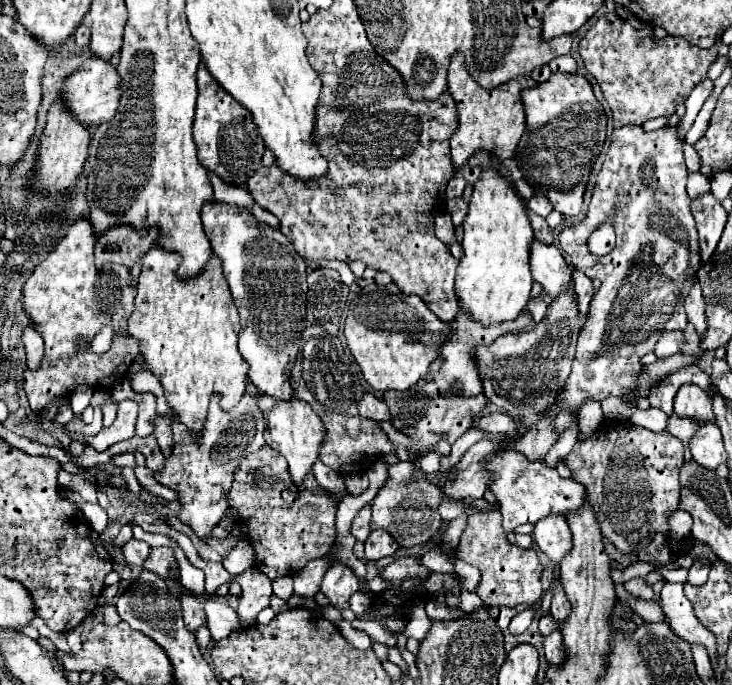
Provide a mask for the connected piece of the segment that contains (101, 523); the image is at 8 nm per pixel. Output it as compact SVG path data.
M82 503L79 506L79 509L82 511L84 518L90 526L99 534L106 528L106 518L108 515L106 511L101 508L98 504L91 503Z

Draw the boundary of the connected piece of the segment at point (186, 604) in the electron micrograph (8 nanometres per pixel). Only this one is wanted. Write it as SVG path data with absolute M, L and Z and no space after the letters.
M182 593L180 595L180 603L182 603L183 620L188 631L196 633L202 625L206 625L206 615L204 615L204 607L198 601L198 597L190 595L190 593Z

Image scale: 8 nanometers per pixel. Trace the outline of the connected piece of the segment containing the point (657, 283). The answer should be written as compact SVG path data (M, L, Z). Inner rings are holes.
M634 125L614 129L612 145L598 173L598 181L592 191L592 201L586 217L580 225L568 227L558 235L560 249L571 257L573 266L584 271L590 279L600 279L602 287L594 293L594 299L590 303L588 321L584 323L578 337L578 349L572 361L572 373L558 395L558 405L552 407L536 425L526 427L526 435L520 437L516 445L516 449L524 453L530 461L544 459L544 455L552 447L556 439L552 431L552 421L562 407L574 409L578 413L582 401L588 397L594 401L602 401L610 395L622 395L622 391L626 391L626 387L630 387L630 383L638 379L638 371L642 371L644 367L640 365L640 357L644 357L654 349L658 337L666 331L686 327L686 313L682 311L682 299L686 299L686 291L690 289L690 283L698 281L702 259L698 255L696 223L690 213L692 199L686 193L688 171L682 155L684 141L680 139L678 129L680 125L674 127L666 125L652 133L646 133L642 131L642 127L634 127ZM608 220L612 221L618 237L614 251L602 257L590 255L587 239L597 225Z

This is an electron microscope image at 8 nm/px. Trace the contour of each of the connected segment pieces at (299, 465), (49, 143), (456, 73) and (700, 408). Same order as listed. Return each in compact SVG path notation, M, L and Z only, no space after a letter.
M262 397L260 409L262 409L264 421L266 421L266 431L264 431L266 443L286 457L292 481L296 485L302 483L302 479L312 471L314 463L318 461L318 457L320 457L318 451L322 447L322 439L326 439L322 419L318 415L314 415L312 407L308 407L306 403L302 403L298 399L292 399L290 403L286 403L286 401L278 401L272 397Z
M54 99L50 111L48 111L48 123L44 129L44 135L40 137L40 161L38 161L38 171L34 175L34 189L40 191L60 191L66 187L74 187L76 177L82 171L82 165L88 157L88 147L90 147L90 131L88 127L82 127L78 119L70 119L70 111L62 107Z
M454 53L450 59L450 69L448 69L448 91L452 93L452 97L456 101L458 121L460 121L456 133L450 139L454 167L456 169L462 167L476 149L486 149L486 151L494 153L500 161L512 157L512 153L524 133L524 123L526 123L524 105L520 101L520 91L522 91L520 81L516 79L516 81L498 85L494 89L480 87L480 83L476 83L472 79L472 75L468 75L464 55Z
M682 385L674 397L674 411L682 417L694 417L708 423L714 417L710 411L710 395L698 385Z

